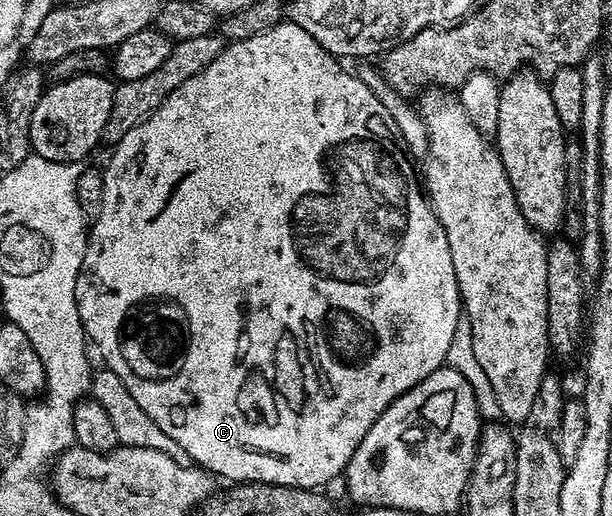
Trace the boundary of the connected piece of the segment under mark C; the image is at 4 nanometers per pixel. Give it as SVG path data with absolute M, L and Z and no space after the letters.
M281 22L258 34L254 38L234 40L225 43L222 54L206 66L194 78L186 78L178 90L157 106L146 119L141 120L129 130L126 135L111 149L112 157L108 160L108 168L103 169L104 189L102 190L102 210L94 217L90 224L86 254L82 258L80 273L76 279L76 305L78 318L84 327L84 335L90 341L91 347L100 351L104 359L103 367L107 371L118 374L126 390L134 397L134 402L146 410L150 418L154 418L154 426L159 426L162 434L174 438L182 450L186 450L189 461L199 466L205 472L212 473L213 477L225 476L228 482L251 482L254 484L277 484L278 486L294 486L295 488L310 488L320 490L330 482L335 475L343 473L348 467L354 450L366 438L370 426L385 412L392 403L406 390L418 386L422 378L434 374L434 370L445 367L450 350L450 342L454 339L454 330L458 330L458 322L462 318L460 291L454 274L454 262L450 262L450 242L446 242L446 230L442 222L438 222L429 197L418 179L418 172L412 169L408 161L409 153L402 147L398 125L391 117L389 110L382 106L382 102L366 85L361 82L357 73L343 68L341 61L331 56L302 26L291 22Z

